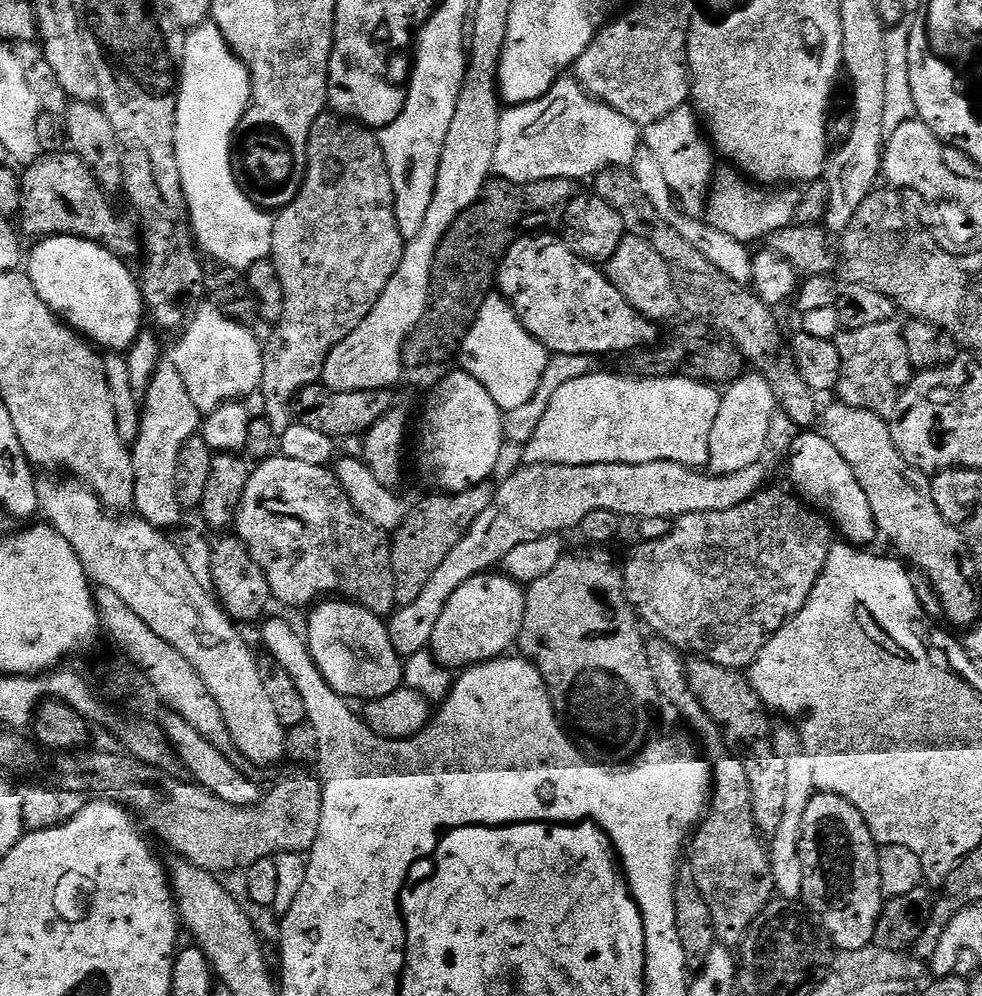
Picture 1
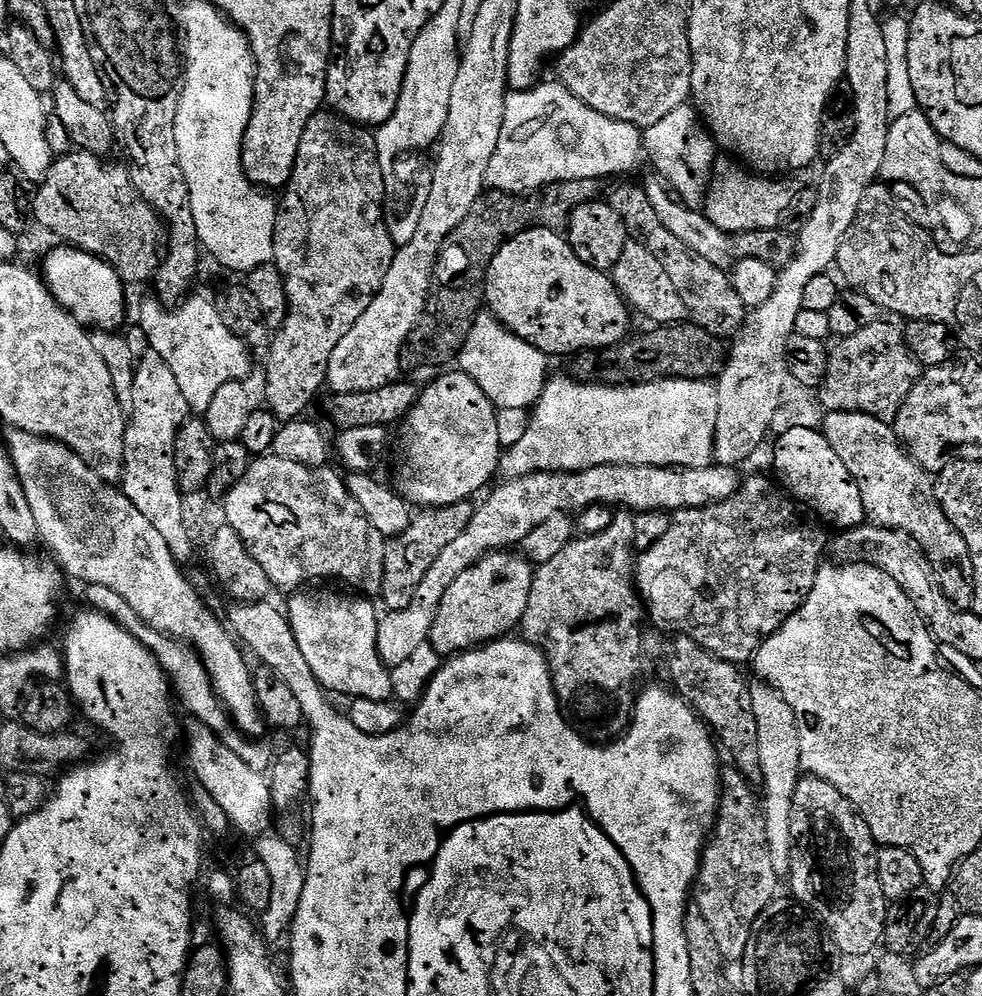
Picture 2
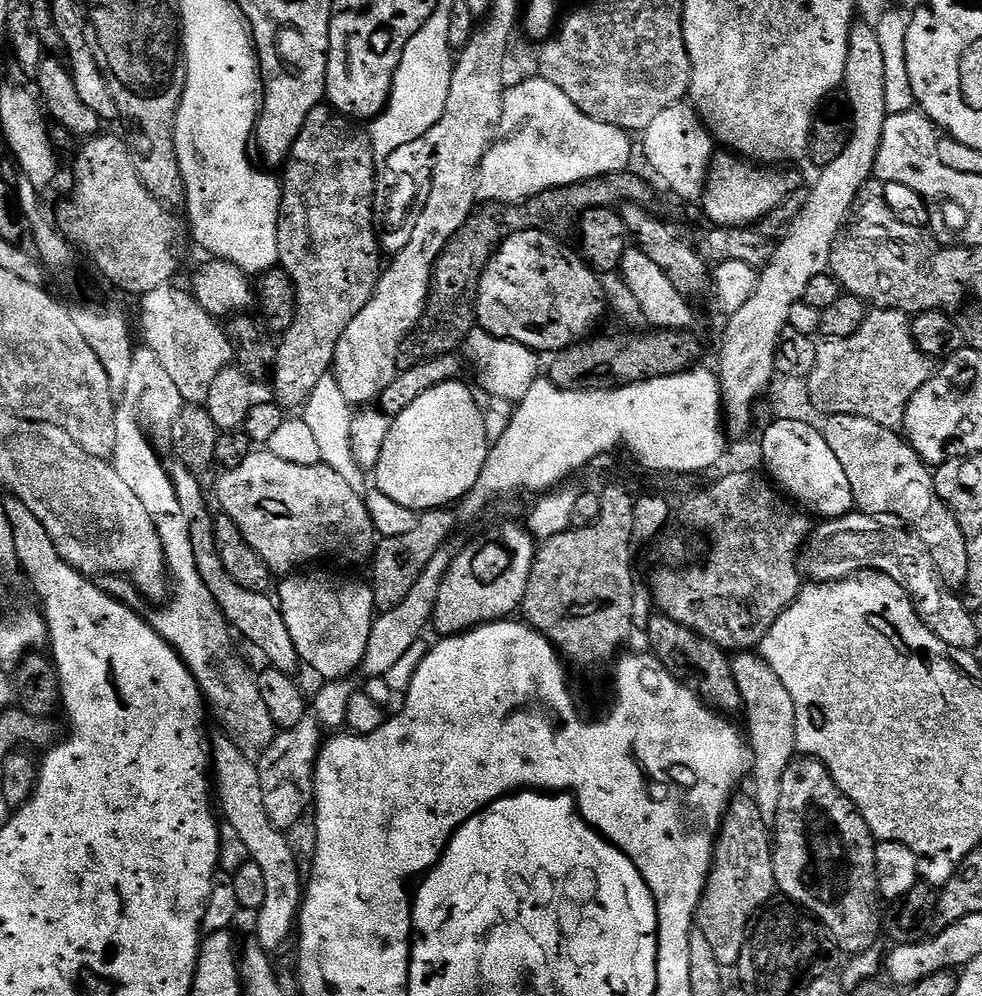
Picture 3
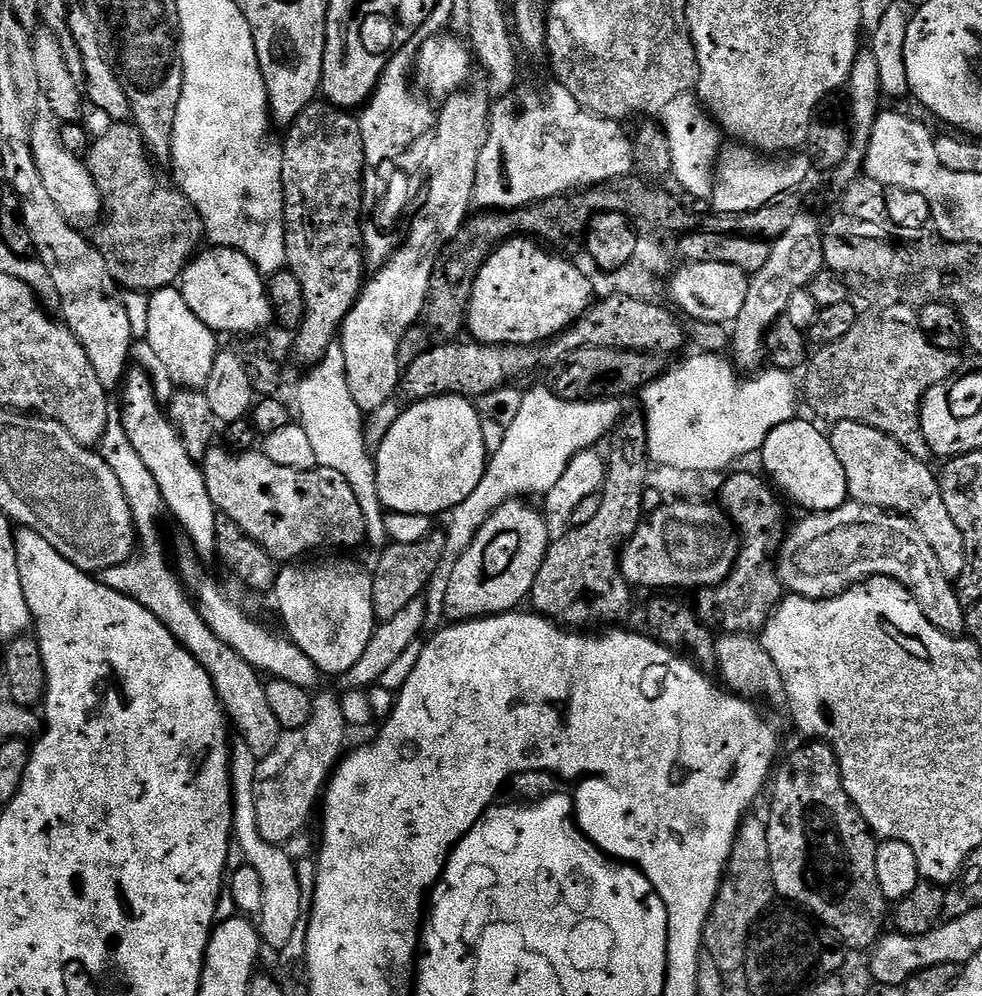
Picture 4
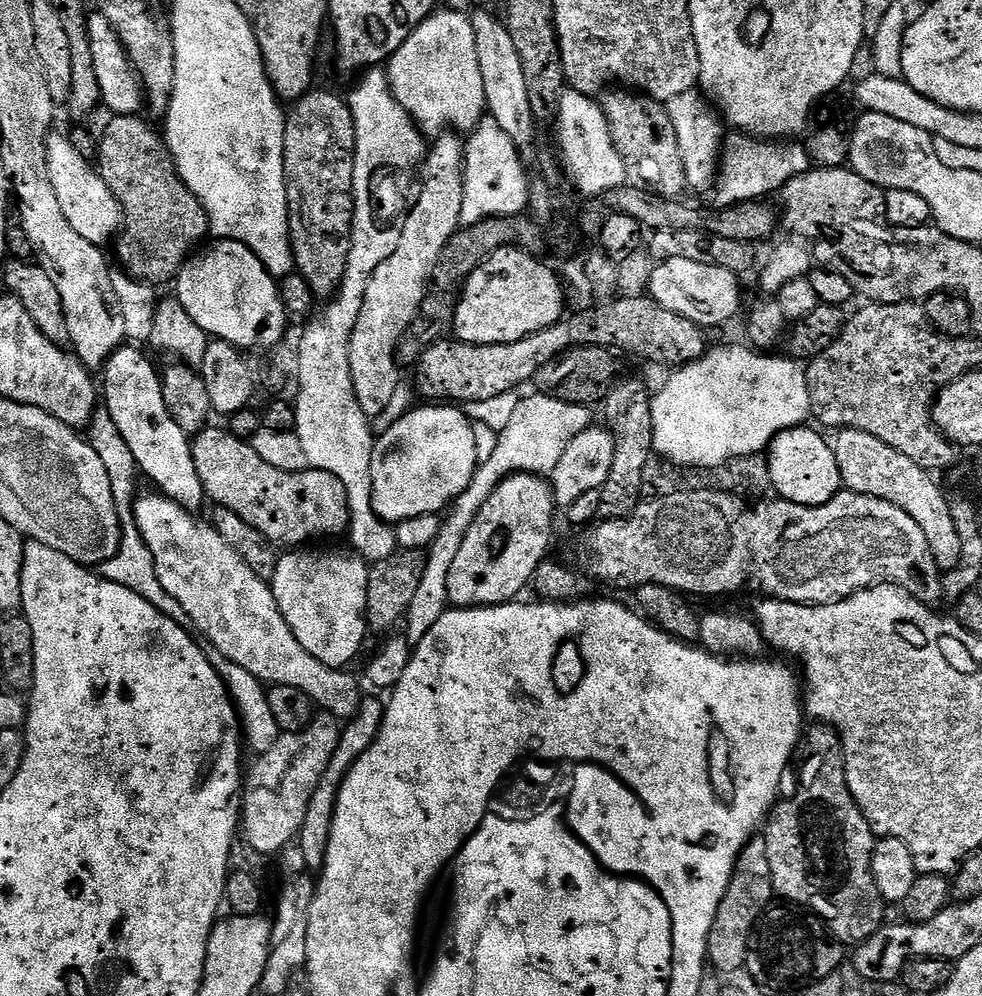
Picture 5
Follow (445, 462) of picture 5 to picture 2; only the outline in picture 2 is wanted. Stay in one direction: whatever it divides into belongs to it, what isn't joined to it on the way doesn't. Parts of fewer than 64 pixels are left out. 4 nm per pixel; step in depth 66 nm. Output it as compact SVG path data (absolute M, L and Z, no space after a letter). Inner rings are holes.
M459 370L447 372L440 374L445 376L438 377L425 392L423 389L419 393L415 406L406 417L408 445L404 448L404 461L400 464L394 487L409 505L421 509L441 508L472 498L479 488L487 489L493 483L492 475L497 475L500 466L502 449L498 442L498 409L488 400L474 378Z

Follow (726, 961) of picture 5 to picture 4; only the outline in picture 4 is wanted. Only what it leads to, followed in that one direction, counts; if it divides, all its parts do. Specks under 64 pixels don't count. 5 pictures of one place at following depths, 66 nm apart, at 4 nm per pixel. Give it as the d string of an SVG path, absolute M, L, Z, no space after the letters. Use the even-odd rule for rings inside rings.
M749 814L740 824L728 866L724 870L724 881L720 883L716 901L704 927L702 948L710 958L714 958L718 970L732 974L743 969L752 927L767 908L773 907L775 896L776 887L770 870L768 826L761 817L759 820L755 814Z

